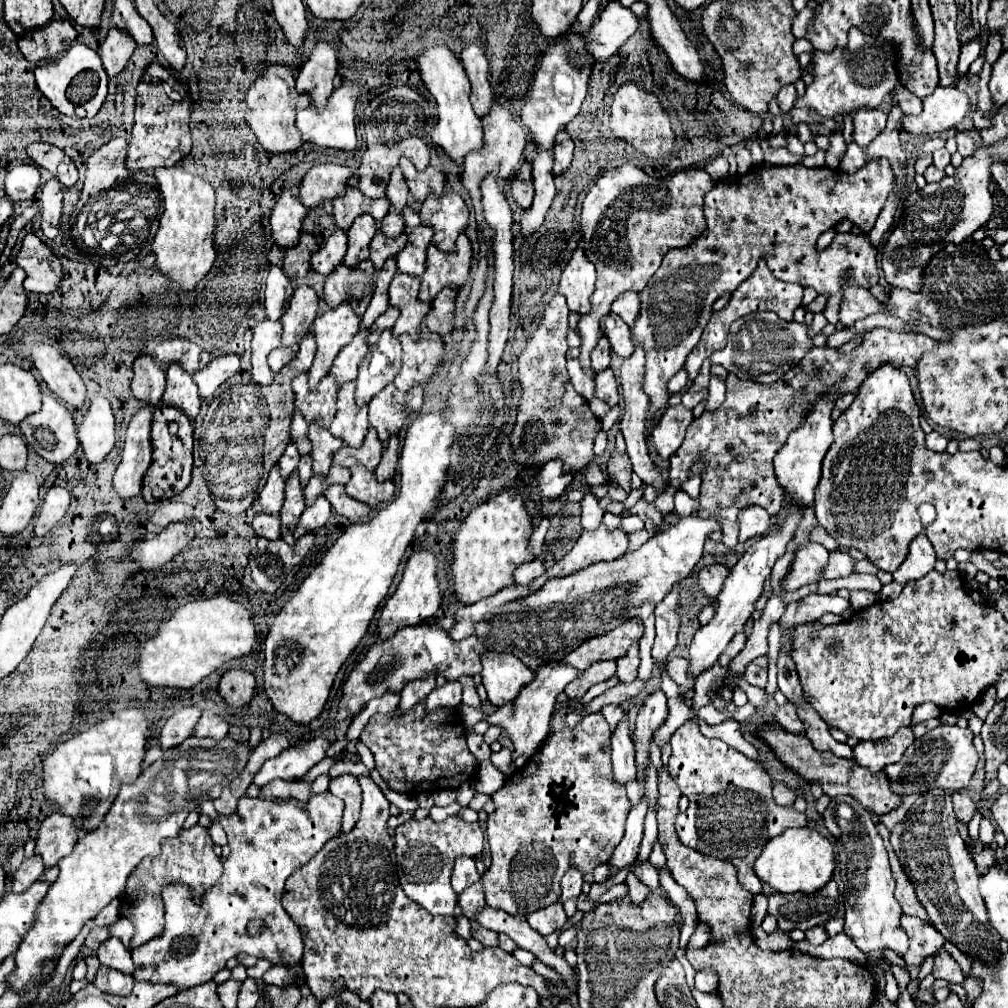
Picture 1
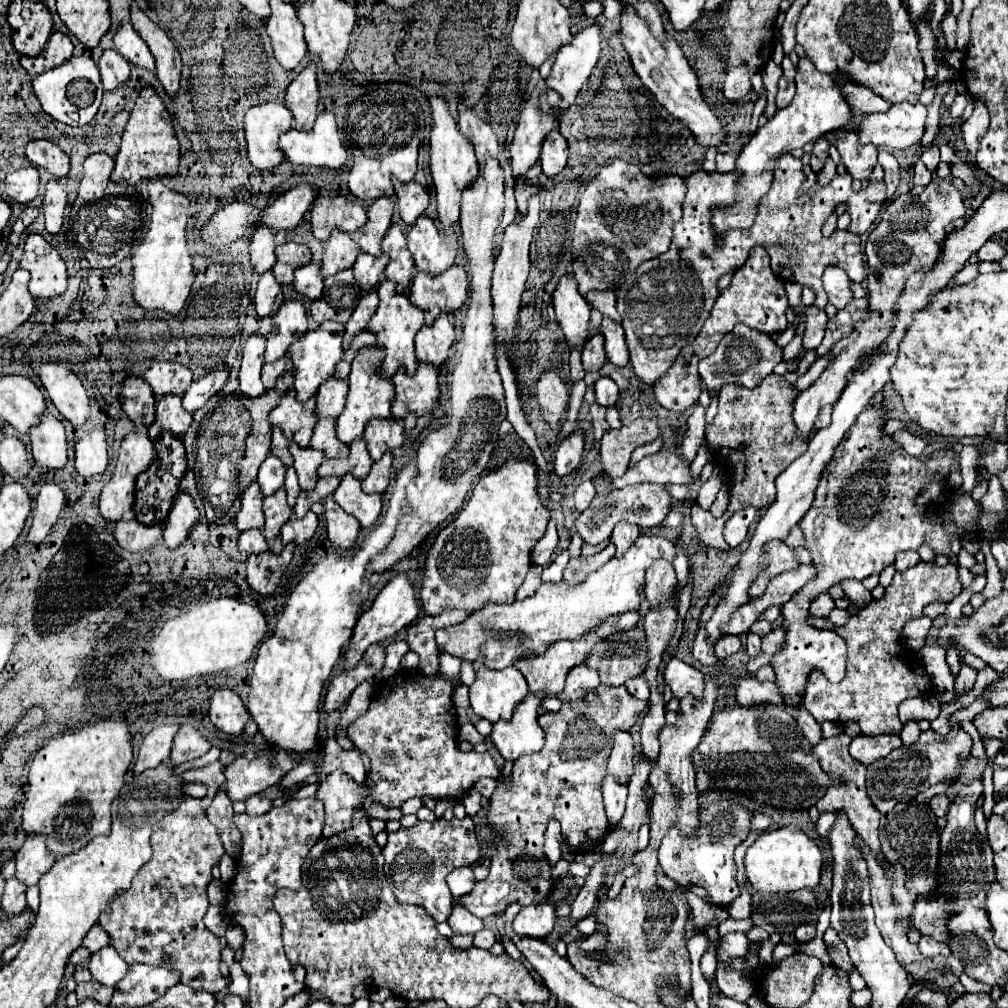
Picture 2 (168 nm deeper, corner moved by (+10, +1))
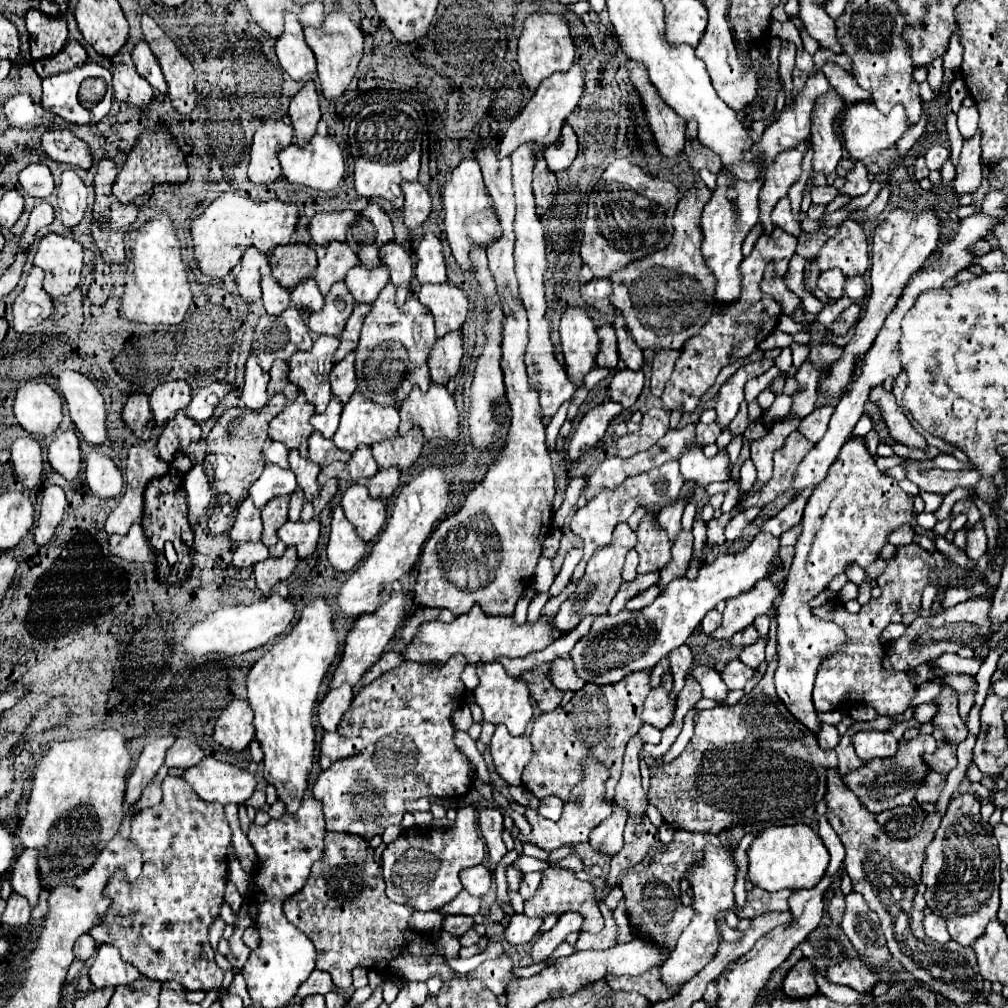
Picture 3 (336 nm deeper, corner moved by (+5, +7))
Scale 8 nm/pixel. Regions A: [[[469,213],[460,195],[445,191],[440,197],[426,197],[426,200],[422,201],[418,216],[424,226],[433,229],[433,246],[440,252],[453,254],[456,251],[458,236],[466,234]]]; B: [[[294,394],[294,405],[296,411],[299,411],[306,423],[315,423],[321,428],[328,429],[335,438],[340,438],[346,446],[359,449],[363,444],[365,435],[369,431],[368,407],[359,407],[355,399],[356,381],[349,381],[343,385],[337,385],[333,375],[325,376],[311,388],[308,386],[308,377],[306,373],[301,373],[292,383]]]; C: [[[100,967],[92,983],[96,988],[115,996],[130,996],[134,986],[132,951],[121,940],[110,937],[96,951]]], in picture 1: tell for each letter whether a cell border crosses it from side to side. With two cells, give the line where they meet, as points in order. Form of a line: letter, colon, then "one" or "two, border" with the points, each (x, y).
A: one
B: two, border (339, 386), (337, 388), (335, 412), (327, 426), (328, 428)
C: two, border (100, 965), (106, 965), (131, 975)

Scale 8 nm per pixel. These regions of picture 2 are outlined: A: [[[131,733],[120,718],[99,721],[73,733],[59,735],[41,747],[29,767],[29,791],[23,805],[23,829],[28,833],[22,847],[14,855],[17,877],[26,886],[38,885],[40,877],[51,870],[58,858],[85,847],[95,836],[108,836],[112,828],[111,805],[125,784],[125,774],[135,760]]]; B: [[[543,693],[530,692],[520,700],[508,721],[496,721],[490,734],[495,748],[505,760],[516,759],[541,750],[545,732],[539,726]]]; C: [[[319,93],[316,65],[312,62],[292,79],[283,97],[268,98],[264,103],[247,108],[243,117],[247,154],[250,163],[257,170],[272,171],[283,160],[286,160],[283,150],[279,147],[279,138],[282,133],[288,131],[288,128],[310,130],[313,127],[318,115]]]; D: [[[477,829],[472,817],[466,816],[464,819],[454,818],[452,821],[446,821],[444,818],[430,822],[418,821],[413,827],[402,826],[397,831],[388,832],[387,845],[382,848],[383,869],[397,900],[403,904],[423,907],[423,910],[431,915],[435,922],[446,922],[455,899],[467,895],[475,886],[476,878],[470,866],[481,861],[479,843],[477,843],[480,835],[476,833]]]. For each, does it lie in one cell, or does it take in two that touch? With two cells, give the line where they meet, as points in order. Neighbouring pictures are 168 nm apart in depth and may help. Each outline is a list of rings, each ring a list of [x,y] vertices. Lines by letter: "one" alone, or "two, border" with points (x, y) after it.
A: two, border (28, 834), (34, 831), (43, 832), (47, 836), (46, 845), (57, 858)
B: one
C: two, border (283, 97), (286, 107), (292, 114), (293, 126)
D: two, border (469, 866), (460, 865), (454, 867), (445, 877), (446, 885), (454, 899)

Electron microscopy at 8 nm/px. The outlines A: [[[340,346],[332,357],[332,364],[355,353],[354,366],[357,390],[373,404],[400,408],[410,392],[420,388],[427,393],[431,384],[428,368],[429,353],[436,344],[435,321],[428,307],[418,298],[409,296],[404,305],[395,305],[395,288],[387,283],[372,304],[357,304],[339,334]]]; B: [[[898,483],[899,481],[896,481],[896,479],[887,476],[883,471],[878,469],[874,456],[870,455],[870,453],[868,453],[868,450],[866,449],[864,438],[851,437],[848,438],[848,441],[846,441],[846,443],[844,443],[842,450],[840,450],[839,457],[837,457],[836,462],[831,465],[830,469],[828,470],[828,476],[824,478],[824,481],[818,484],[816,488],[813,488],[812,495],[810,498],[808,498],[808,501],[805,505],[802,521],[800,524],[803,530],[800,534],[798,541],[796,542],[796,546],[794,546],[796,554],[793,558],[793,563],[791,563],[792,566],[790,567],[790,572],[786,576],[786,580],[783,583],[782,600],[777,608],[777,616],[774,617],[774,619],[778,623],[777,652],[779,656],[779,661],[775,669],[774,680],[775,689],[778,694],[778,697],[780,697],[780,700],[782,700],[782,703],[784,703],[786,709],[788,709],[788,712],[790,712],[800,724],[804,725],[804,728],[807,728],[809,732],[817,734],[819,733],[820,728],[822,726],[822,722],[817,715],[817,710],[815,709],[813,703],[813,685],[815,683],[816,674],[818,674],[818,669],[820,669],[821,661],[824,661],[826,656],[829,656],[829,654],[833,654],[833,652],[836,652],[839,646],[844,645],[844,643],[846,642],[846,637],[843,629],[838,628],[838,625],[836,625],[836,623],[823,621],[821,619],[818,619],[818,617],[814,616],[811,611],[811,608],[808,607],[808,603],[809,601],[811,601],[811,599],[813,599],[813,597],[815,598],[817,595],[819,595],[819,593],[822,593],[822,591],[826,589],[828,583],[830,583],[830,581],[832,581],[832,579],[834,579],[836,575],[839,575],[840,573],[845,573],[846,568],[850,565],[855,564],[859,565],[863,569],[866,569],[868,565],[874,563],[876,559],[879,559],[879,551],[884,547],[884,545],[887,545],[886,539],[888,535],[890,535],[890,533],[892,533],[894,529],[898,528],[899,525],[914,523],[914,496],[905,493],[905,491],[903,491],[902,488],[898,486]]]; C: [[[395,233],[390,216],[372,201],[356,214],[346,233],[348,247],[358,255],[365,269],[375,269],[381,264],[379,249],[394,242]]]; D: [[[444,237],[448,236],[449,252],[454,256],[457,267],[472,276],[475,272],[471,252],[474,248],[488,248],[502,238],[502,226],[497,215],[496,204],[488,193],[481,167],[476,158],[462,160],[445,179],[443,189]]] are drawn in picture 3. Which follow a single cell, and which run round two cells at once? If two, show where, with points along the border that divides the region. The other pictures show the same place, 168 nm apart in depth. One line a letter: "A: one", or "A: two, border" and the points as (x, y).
A: two, border (371, 304), (363, 319), (353, 352)
B: one
C: one
D: one

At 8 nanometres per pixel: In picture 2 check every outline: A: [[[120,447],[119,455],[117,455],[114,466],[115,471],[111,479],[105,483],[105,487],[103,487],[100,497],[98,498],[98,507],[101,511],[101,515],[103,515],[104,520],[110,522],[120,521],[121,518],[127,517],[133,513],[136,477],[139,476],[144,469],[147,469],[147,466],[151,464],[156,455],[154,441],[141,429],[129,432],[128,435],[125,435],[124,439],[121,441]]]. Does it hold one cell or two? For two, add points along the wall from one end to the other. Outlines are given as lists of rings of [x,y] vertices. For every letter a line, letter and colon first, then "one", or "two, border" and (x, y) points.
A: one

